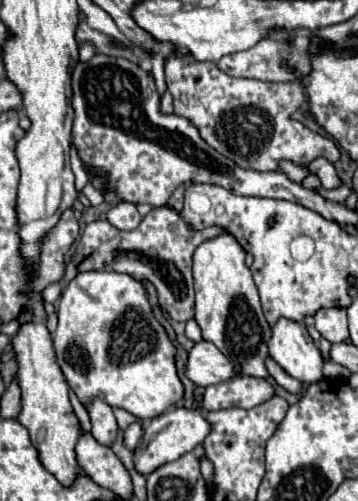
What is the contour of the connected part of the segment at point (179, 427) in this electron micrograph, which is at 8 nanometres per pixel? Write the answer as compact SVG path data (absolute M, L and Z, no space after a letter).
M172 407L172 409L164 411L160 417L148 421L148 425L144 429L144 435L142 435L142 441L140 441L140 445L134 453L136 469L142 475L148 475L154 469L158 469L160 465L176 461L184 453L192 451L196 445L200 445L206 439L208 433L210 433L210 423L206 421L206 413L204 413L202 407L196 407L196 409Z

